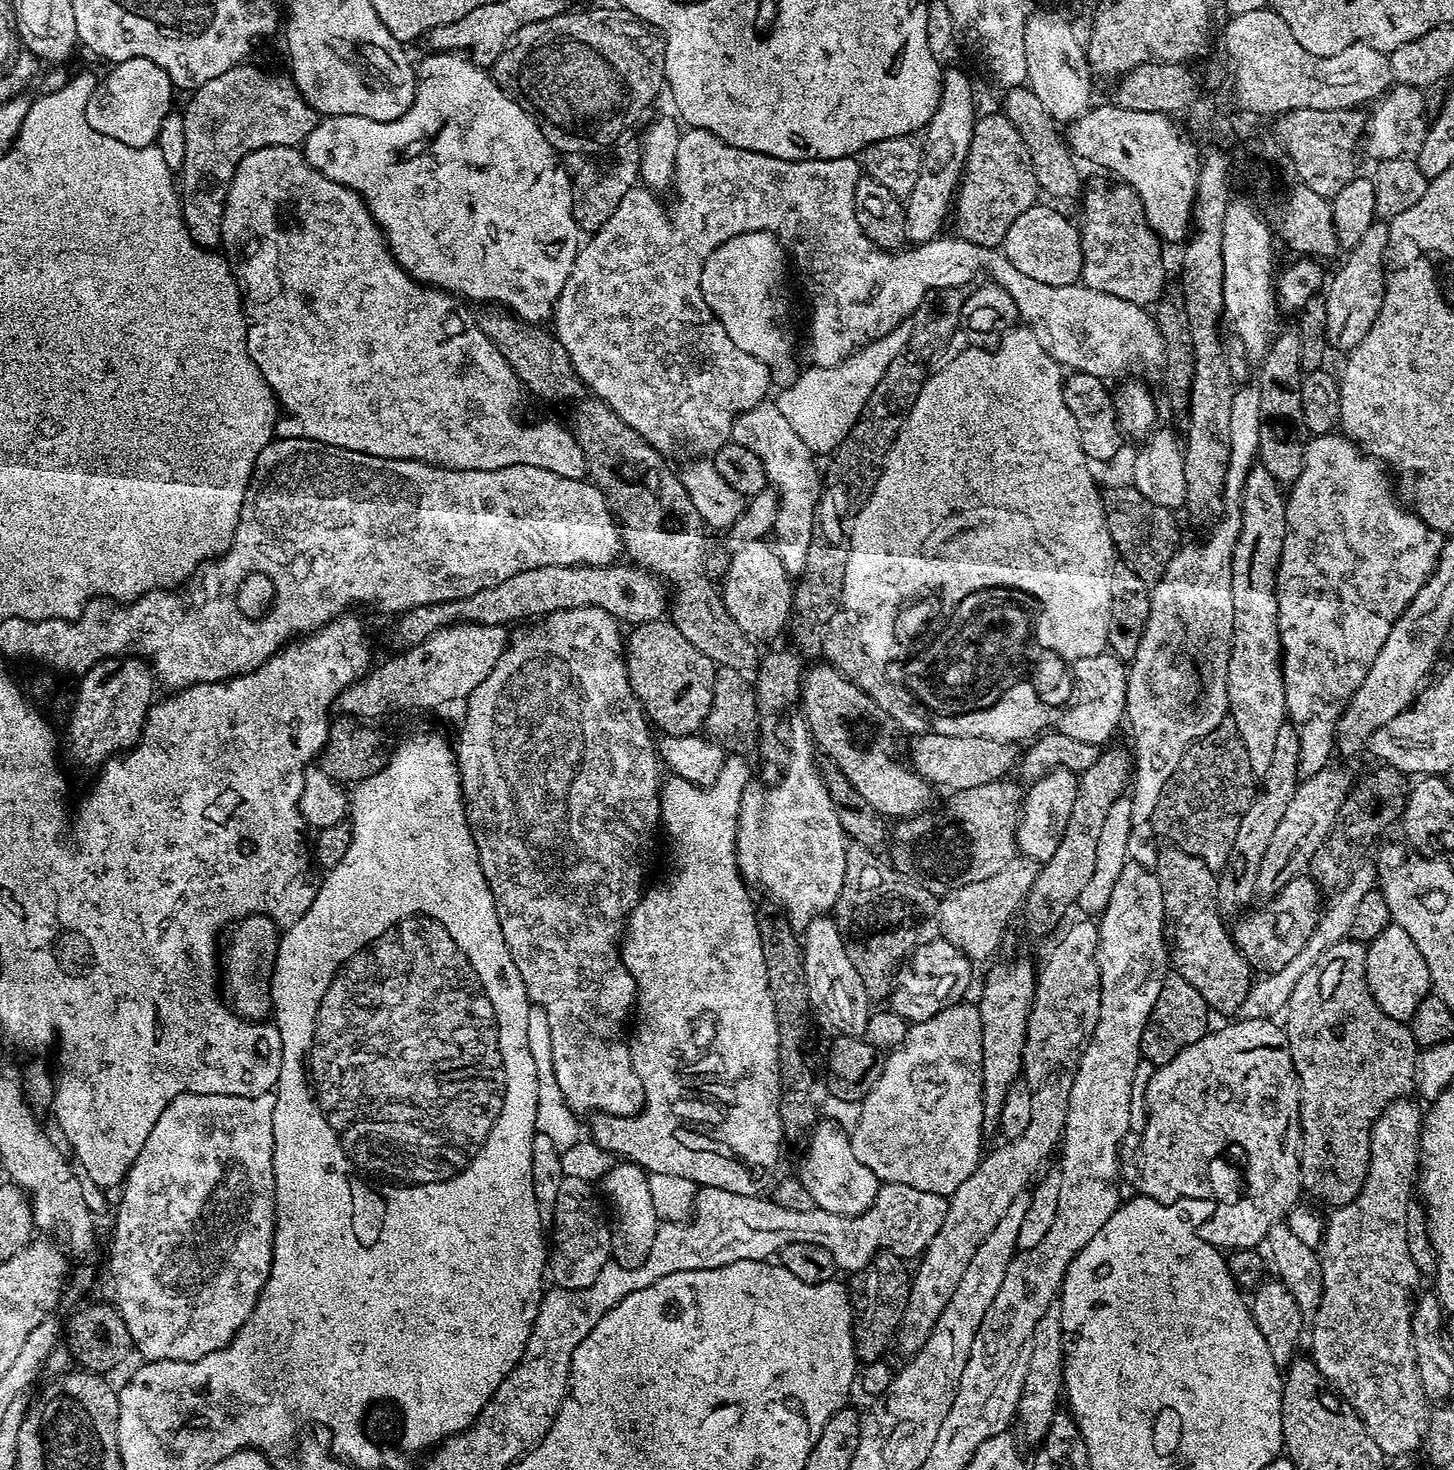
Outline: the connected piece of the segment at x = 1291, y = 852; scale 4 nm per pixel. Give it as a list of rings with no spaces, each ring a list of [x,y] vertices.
[[[1327,766],[1320,773],[1307,776],[1297,783],[1294,798],[1290,798],[1290,806],[1286,806],[1282,822],[1278,822],[1278,827],[1274,829],[1270,846],[1266,846],[1262,866],[1258,866],[1257,897],[1274,897],[1284,889],[1286,882],[1294,882],[1294,878],[1309,871],[1314,853],[1317,852],[1318,846],[1322,846],[1322,842],[1326,842],[1330,830],[1336,825],[1340,808],[1353,787],[1354,777],[1334,766]]]

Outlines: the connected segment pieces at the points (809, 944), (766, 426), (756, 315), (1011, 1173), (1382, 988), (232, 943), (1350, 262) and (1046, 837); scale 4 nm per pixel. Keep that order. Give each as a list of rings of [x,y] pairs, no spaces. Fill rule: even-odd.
[[[825,914],[816,916],[810,923],[803,925],[802,932],[802,955],[804,957],[804,979],[812,982],[808,985],[808,1003],[811,1011],[816,1011],[816,1016],[832,1031],[832,1034],[842,1036],[859,1037],[864,1029],[868,1027],[868,1017],[870,1015],[870,997],[866,986],[860,978],[858,972],[854,970],[854,964],[850,958],[846,958],[846,950],[842,946],[842,938],[838,934],[838,926],[831,915]],[[815,980],[820,980],[824,989],[820,989],[815,984]]]
[[[761,402],[745,412],[737,412],[732,417],[730,440],[738,446],[746,446],[746,450],[754,450],[762,464],[767,483],[774,489],[778,501],[771,531],[771,535],[776,536],[774,547],[782,562],[782,570],[788,577],[797,578],[814,539],[822,495],[822,472],[819,467],[816,469],[813,452],[798,434],[794,434],[794,426],[790,426],[782,410],[775,403],[768,403]]]
[[[765,231],[742,232],[732,236],[729,240],[722,241],[704,258],[701,266],[700,289],[704,301],[712,307],[713,314],[718,322],[730,334],[730,342],[738,346],[738,350],[745,351],[748,356],[753,356],[765,365],[783,382],[793,379],[792,356],[788,351],[792,348],[792,336],[786,329],[780,328],[780,308],[776,305],[776,280],[772,275],[780,264],[782,252],[770,239]]]
[[[1080,919],[1084,920],[1070,925],[1068,929],[1065,927],[1059,933],[1060,941],[1049,950],[1044,965],[1039,965],[1036,974],[1036,993],[1026,1026],[1022,1073],[1022,1083],[1030,1094],[1030,1122],[1018,1138],[1000,1142],[989,1156],[987,1153],[974,1174],[970,1174],[970,1178],[966,1178],[966,1182],[947,1197],[946,1218],[938,1234],[934,1234],[919,1257],[920,1264],[913,1271],[909,1283],[907,1309],[894,1338],[896,1347],[905,1356],[915,1355],[925,1345],[942,1310],[946,1310],[946,1302],[950,1302],[954,1290],[958,1290],[958,1281],[978,1246],[982,1246],[990,1230],[998,1226],[1010,1202],[1025,1195],[1026,1189],[1045,1167],[1043,1164],[1047,1162],[1048,1155],[1055,1153],[1061,1143],[1070,1086],[1074,1086],[1080,1054],[1096,1028],[1100,1009],[1100,975],[1096,957],[1100,929],[1095,919]]]
[[[1389,924],[1378,938],[1374,938],[1367,945],[1366,954],[1366,982],[1370,986],[1370,994],[1374,994],[1374,1002],[1390,1018],[1411,1021],[1418,1006],[1432,992],[1430,970],[1426,970],[1426,958],[1418,954],[1418,946],[1414,946],[1414,938],[1402,930],[1402,926]]]
[[[247,916],[231,929],[232,937],[228,940],[228,953],[222,956],[222,972],[228,975],[228,992],[232,995],[232,1004],[239,1015],[260,1022],[269,1015],[270,1008],[270,977],[276,966],[276,948],[280,944],[281,933],[278,926],[269,916]]]
[[[1375,222],[1345,255],[1348,257],[1344,265],[1333,276],[1331,273],[1326,284],[1326,334],[1329,345],[1335,351],[1343,354],[1351,352],[1358,342],[1362,342],[1362,338],[1366,338],[1366,330],[1374,326],[1374,318],[1378,318],[1378,310],[1382,310],[1389,248],[1387,223]]]
[[[1058,768],[1027,787],[1021,801],[1019,822],[1016,825],[1016,847],[1021,855],[1044,863],[1058,850],[1062,834],[1066,830],[1067,819],[1070,818],[1071,807],[1077,800],[1078,780],[1077,773]]]

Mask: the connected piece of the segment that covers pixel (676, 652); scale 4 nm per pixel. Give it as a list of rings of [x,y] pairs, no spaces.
[[[661,618],[651,620],[645,624],[635,625],[632,632],[626,636],[626,665],[628,681],[632,693],[640,701],[645,717],[666,736],[690,736],[701,731],[704,719],[708,716],[710,702],[714,696],[714,682],[716,681],[717,665],[712,663],[702,650],[690,646],[690,642],[672,624],[671,619]]]

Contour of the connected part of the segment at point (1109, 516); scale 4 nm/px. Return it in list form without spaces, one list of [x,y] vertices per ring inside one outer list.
[[[1135,486],[1127,487],[1103,489],[1106,526],[1110,530],[1115,555],[1134,570],[1142,582],[1152,586],[1162,578],[1182,539],[1172,517],[1175,515],[1169,509],[1147,500]]]

